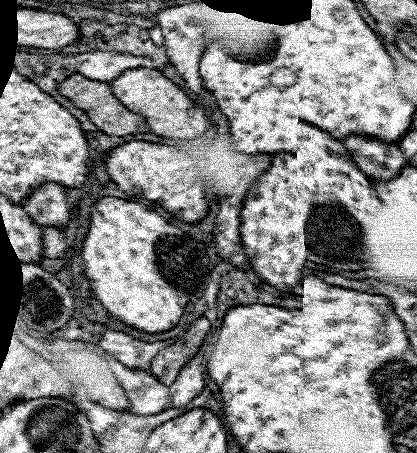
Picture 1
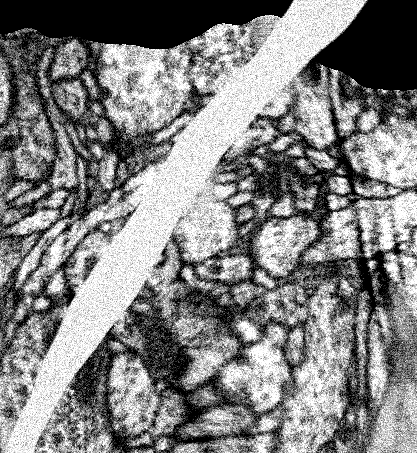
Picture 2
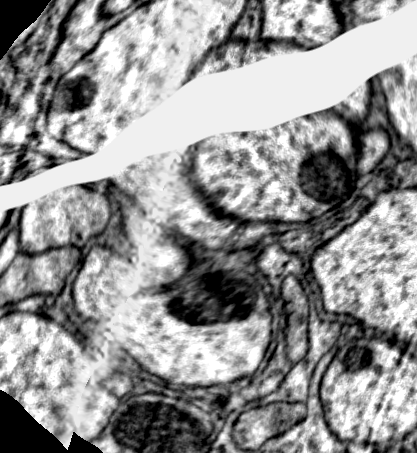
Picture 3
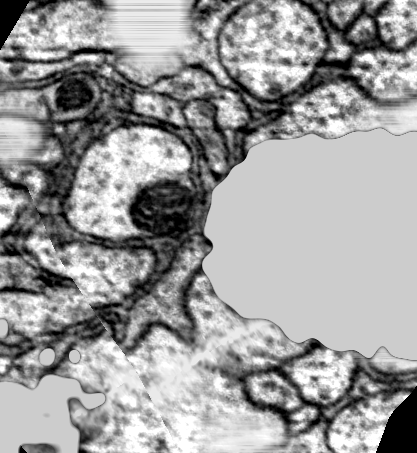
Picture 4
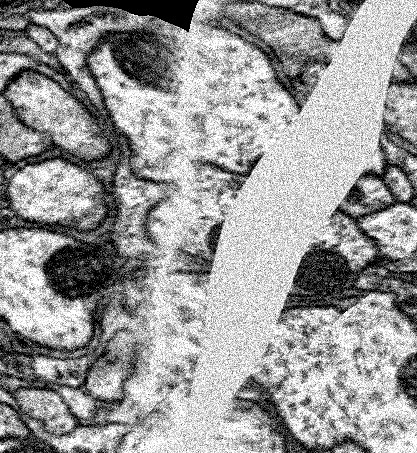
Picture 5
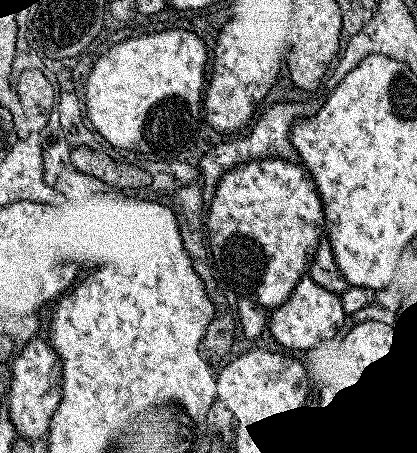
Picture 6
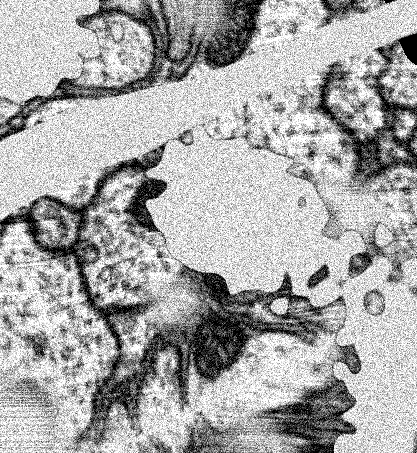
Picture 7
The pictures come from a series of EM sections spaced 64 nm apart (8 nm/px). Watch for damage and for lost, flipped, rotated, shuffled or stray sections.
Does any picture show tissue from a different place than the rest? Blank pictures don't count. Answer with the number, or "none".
2

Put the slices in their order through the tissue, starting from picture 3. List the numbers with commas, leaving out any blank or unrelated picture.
3, 6, 1, 4, 7, 5

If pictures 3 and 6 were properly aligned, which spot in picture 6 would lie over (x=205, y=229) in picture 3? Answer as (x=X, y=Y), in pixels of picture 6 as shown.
(x=237, y=153)

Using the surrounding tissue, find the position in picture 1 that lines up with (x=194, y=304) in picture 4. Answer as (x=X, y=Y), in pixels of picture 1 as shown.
(x=255, y=184)

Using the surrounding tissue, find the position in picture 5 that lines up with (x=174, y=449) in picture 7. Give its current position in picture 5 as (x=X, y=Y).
(x=23, y=182)

